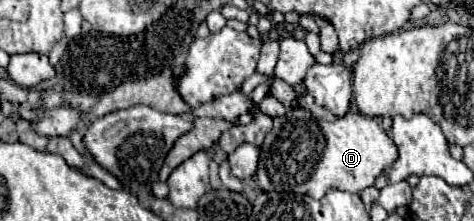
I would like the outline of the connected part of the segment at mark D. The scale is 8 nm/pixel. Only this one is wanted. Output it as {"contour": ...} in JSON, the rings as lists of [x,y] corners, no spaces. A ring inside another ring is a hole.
{"contour":[[[295,108],[281,118],[273,118],[273,128],[265,136],[261,144],[259,168],[257,168],[257,188],[263,192],[297,192],[307,194],[315,200],[323,198],[331,188],[345,190],[345,192],[361,192],[373,186],[375,178],[389,168],[397,160],[397,146],[393,140],[383,132],[375,118],[367,118],[359,112],[347,112],[345,116],[337,118],[335,122],[327,122],[315,118],[309,110]]]}

